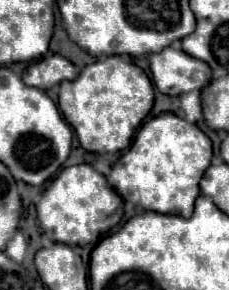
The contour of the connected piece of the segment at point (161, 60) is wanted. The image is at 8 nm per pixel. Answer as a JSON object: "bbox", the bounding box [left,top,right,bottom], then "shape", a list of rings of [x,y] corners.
{"bbox":[151,46,211,96],"shape":[[[171,46],[151,54],[151,74],[157,90],[169,96],[201,90],[211,80],[209,64]]]}

